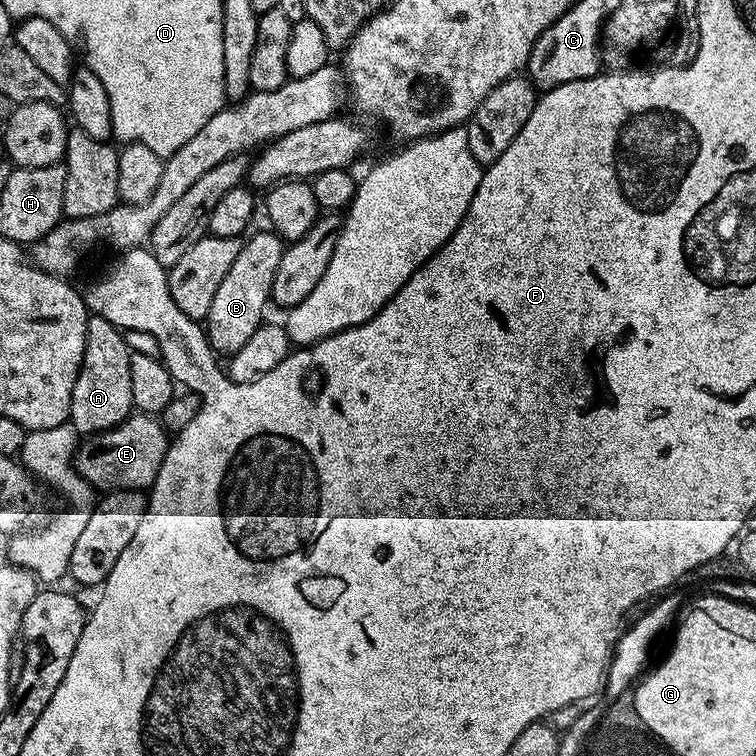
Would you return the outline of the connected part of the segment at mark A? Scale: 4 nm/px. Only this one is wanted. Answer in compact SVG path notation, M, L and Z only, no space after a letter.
M89 315L86 350L82 358L82 366L78 370L78 378L74 382L74 394L68 415L77 433L105 432L133 415L130 388L131 357L132 352L124 341L124 332L110 322L106 322L104 316Z

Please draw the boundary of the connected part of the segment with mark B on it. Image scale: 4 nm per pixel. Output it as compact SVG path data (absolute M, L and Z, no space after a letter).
M274 231L255 232L244 240L242 250L238 250L238 258L234 258L234 266L230 266L226 278L222 278L218 285L206 321L208 345L213 352L224 358L230 358L238 350L242 350L254 330L258 330L265 323L264 307L269 307L274 273L278 270L278 262L282 262L286 247L286 242Z

